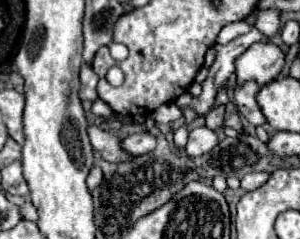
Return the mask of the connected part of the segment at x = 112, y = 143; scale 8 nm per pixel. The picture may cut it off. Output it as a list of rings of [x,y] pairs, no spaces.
[[[90,126],[88,134],[90,134],[90,142],[94,150],[102,156],[102,160],[106,162],[132,162],[134,160],[132,154],[126,154],[126,150],[122,150],[120,138],[116,138],[110,130]]]

